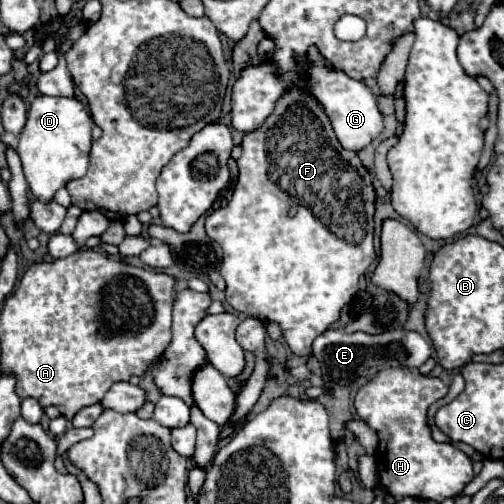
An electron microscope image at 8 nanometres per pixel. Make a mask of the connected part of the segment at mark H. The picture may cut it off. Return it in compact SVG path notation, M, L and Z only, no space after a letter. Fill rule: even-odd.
M383 369L363 385L355 395L355 409L379 435L375 461L379 469L381 487L395 499L415 497L441 503L447 497L457 497L467 483L475 479L471 459L451 443L437 443L431 439L425 423L427 407L447 395L447 387L437 377L413 373L409 369ZM399 419L411 423L411 431L399 427Z

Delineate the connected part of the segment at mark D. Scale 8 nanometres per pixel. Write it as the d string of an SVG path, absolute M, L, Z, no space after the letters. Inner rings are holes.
M77 95L35 97L27 113L27 125L23 127L19 135L17 153L23 163L27 185L39 201L51 201L59 187L87 173L89 153L91 153L91 143L93 143L93 137L91 137L93 125L95 123L91 119L89 105L81 101Z

